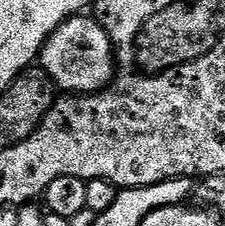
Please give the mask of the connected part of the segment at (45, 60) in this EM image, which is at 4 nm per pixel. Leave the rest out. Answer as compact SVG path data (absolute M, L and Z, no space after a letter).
M76 16L63 21L45 40L37 62L45 72L49 72L60 91L70 92L72 95L96 94L111 85L117 73L115 48L103 25L91 16Z

